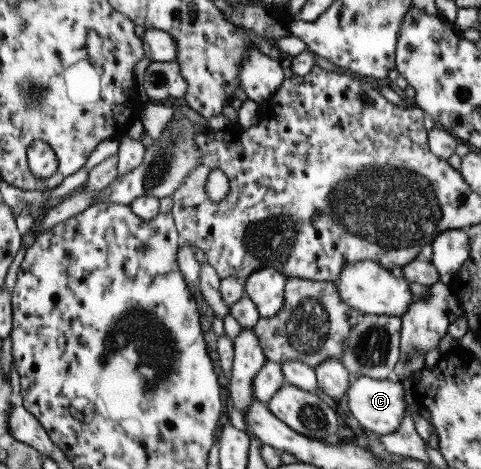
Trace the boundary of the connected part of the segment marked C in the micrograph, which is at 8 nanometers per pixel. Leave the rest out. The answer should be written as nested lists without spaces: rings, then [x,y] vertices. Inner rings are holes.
[[[358,376],[350,380],[348,390],[345,392],[346,404],[350,414],[358,421],[358,424],[376,435],[388,435],[394,432],[405,414],[405,402],[402,394],[402,386],[394,378],[374,380],[366,376]]]

